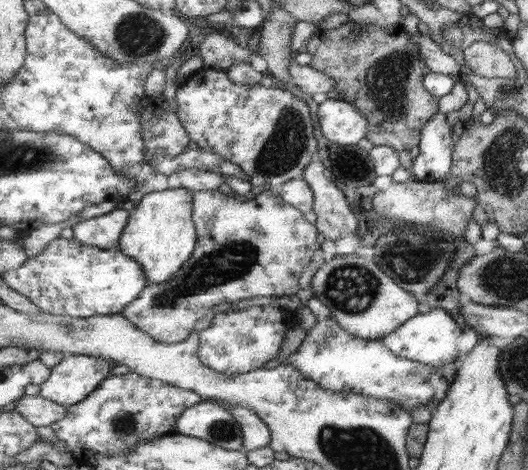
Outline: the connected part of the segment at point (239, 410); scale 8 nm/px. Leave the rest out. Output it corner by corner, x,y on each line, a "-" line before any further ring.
242,405
228,407
243,429
245,450
256,451
256,449
270,446
271,429
266,421
258,416
258,413
254,413
252,409
246,409

